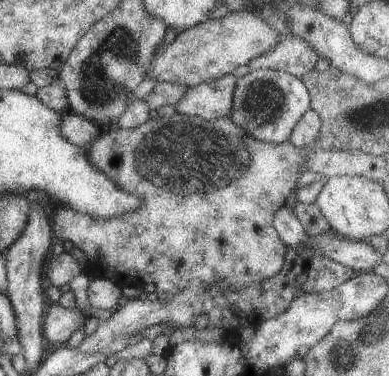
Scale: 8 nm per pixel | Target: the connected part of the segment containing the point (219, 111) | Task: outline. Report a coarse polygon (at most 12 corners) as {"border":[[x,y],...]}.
{"border":[[233,74],[190,87],[174,107],[209,121],[229,118]]}

